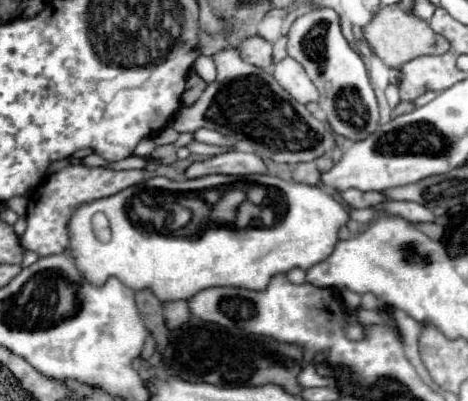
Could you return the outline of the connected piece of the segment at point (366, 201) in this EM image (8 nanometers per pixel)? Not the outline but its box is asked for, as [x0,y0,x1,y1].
[341,188,389,208]

